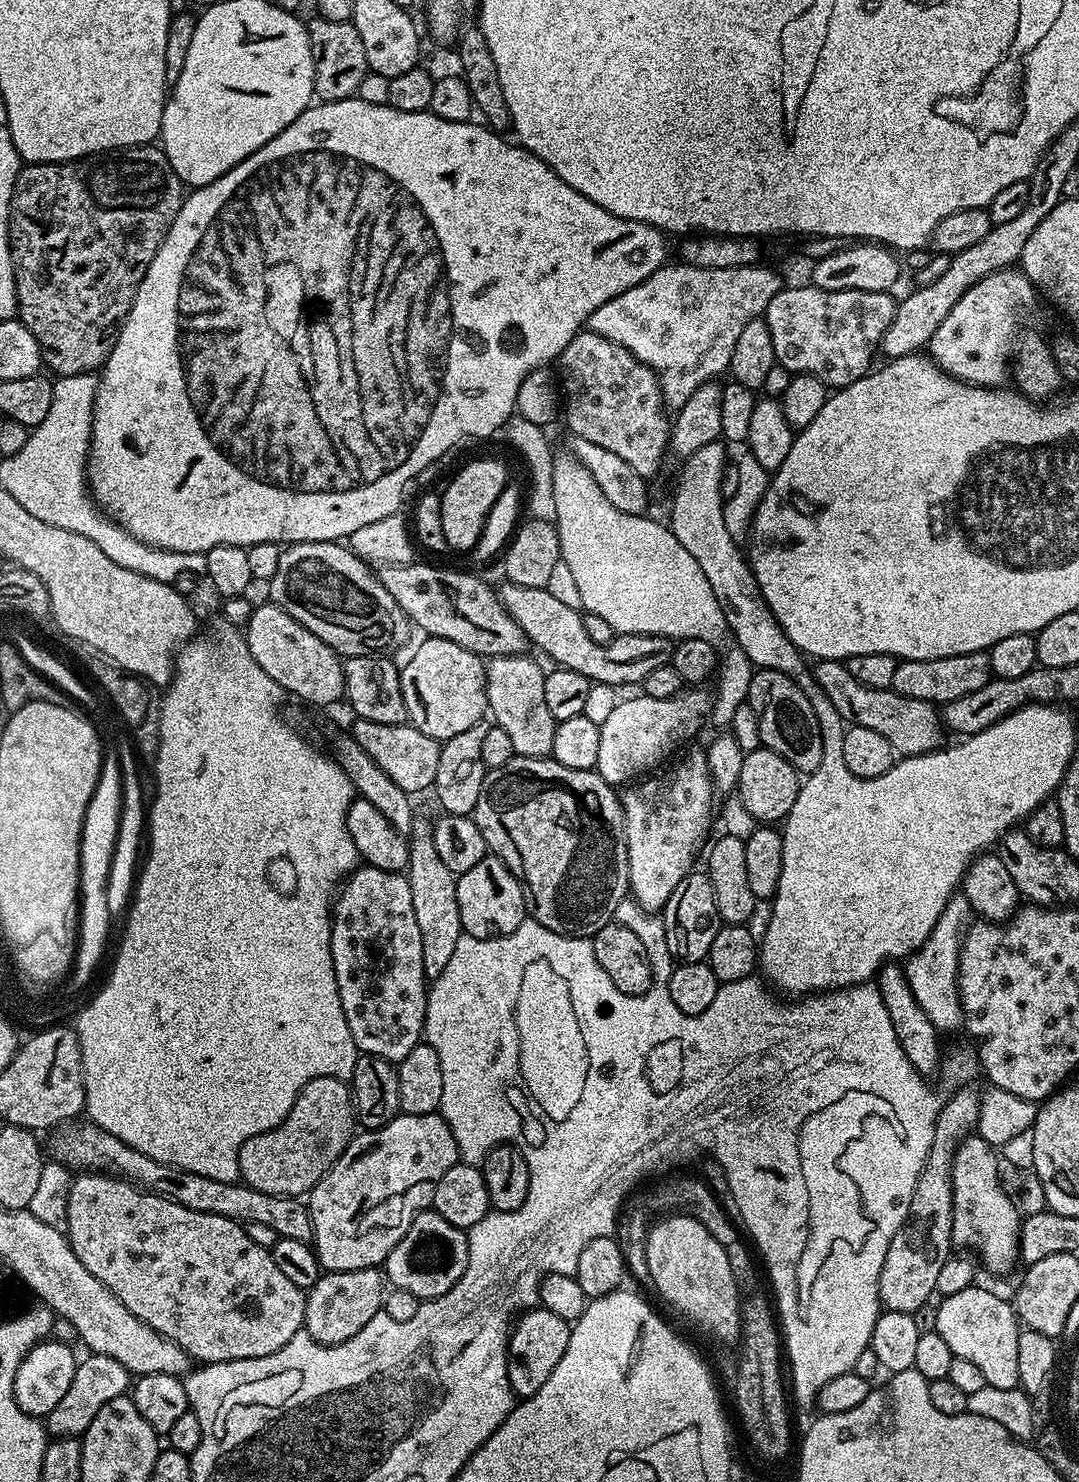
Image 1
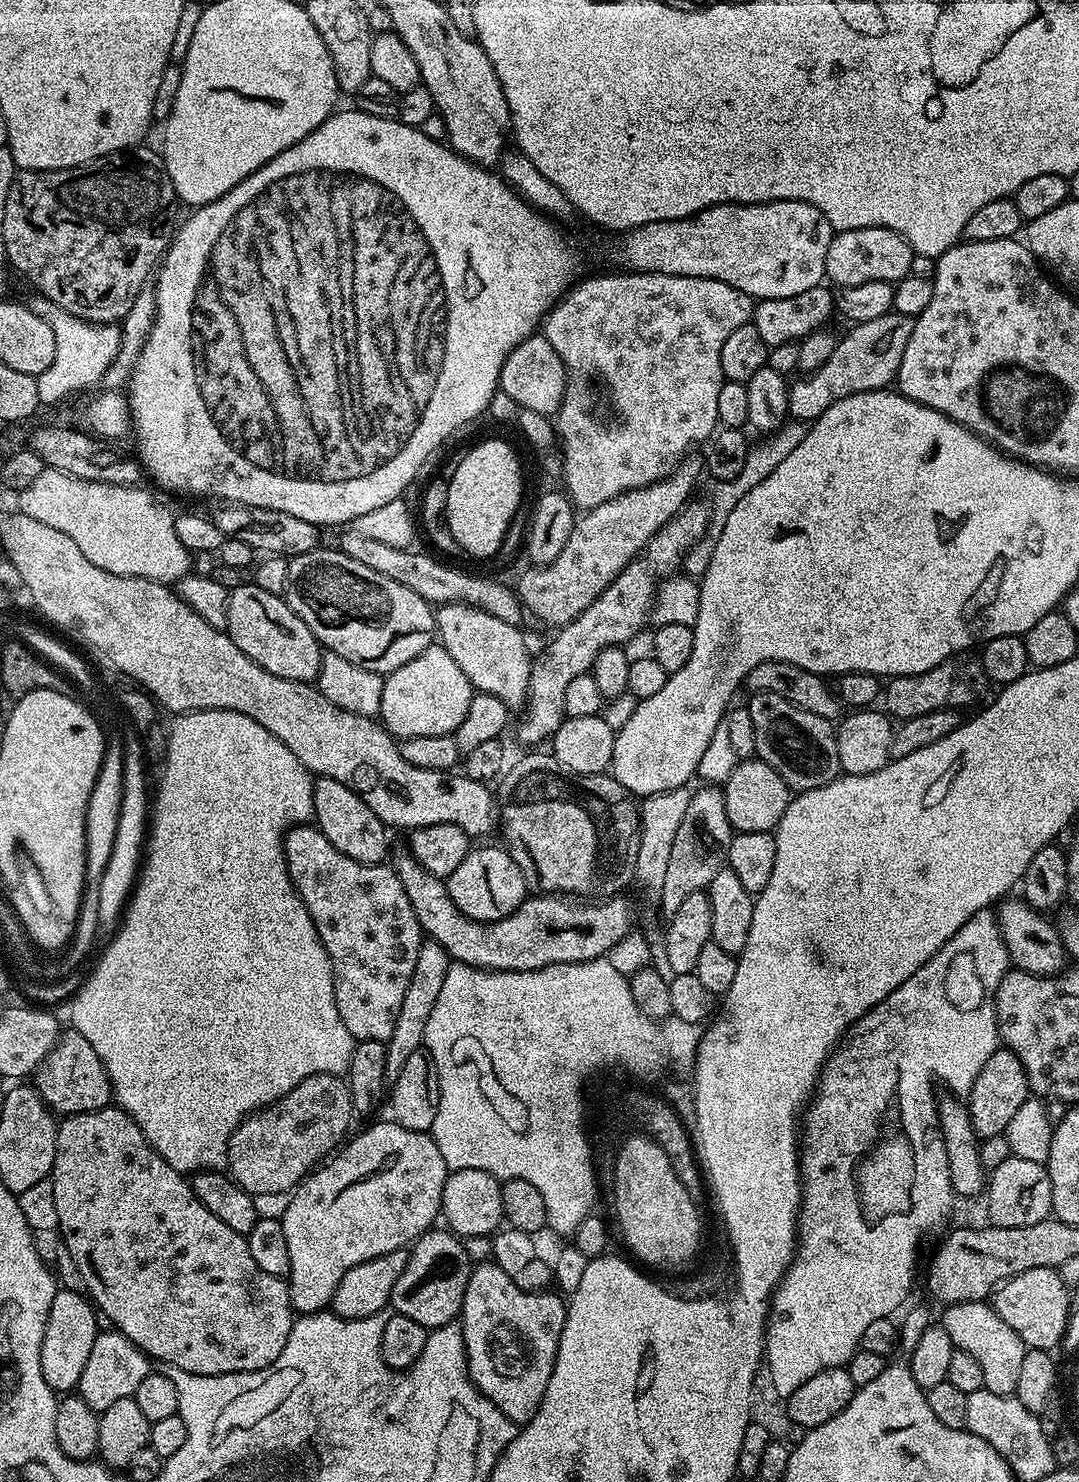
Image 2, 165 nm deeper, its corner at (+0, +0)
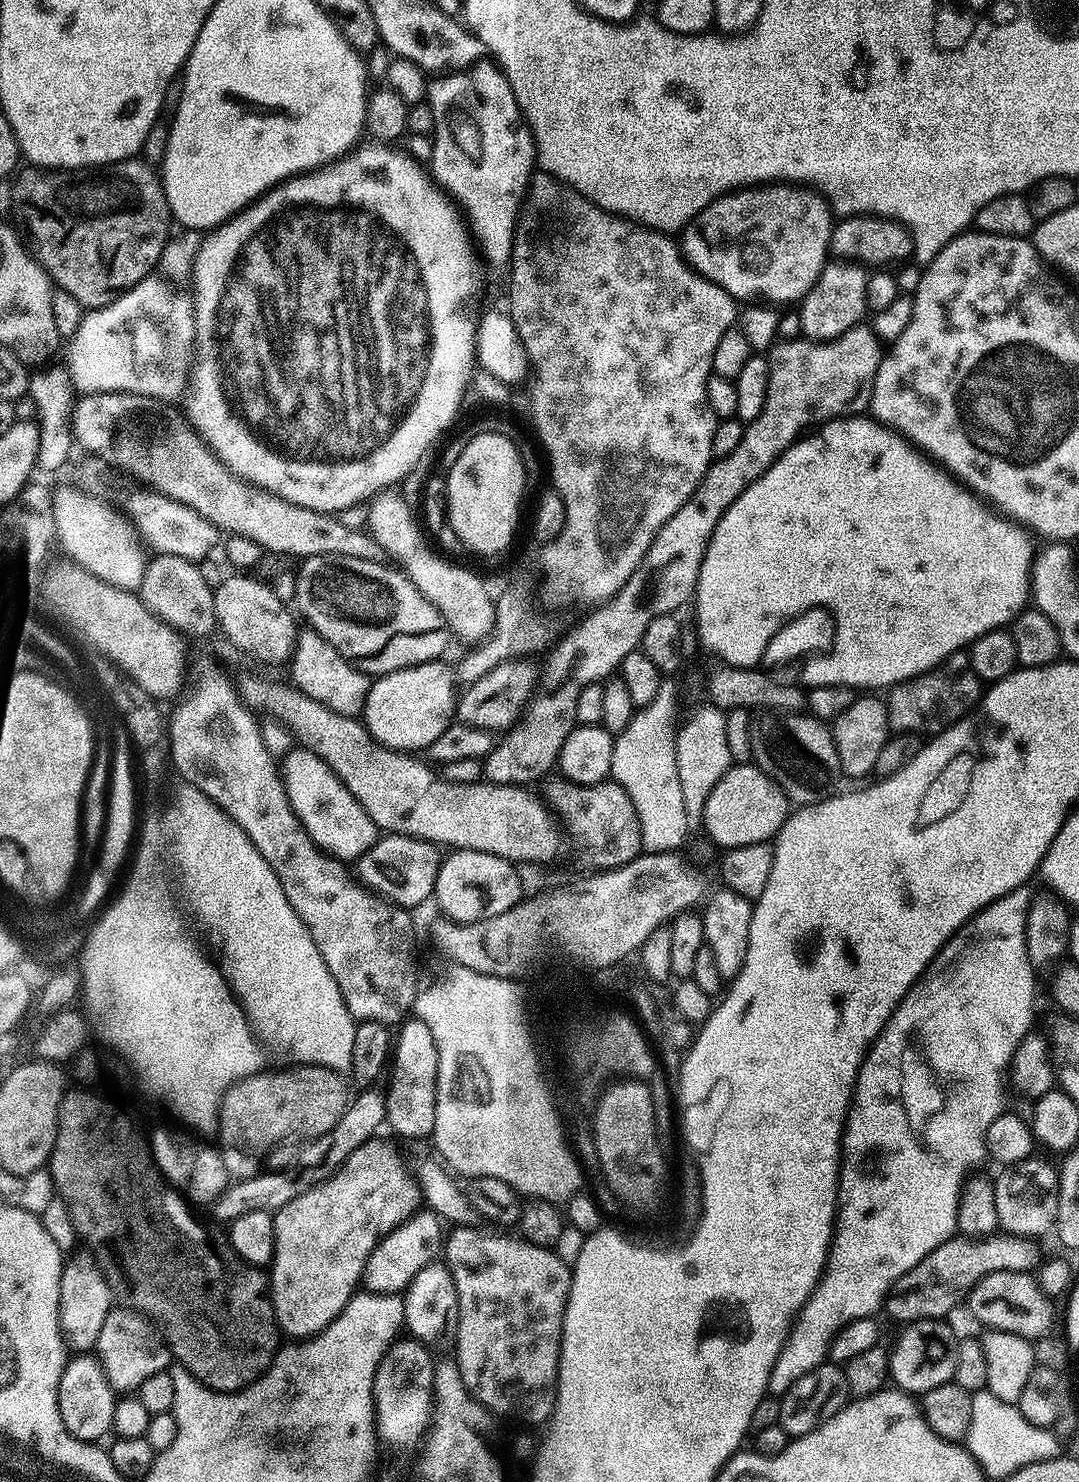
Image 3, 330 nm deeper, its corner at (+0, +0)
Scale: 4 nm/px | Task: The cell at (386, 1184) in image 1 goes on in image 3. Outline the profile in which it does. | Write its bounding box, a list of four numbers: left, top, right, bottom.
[270,1138,422,1338]

